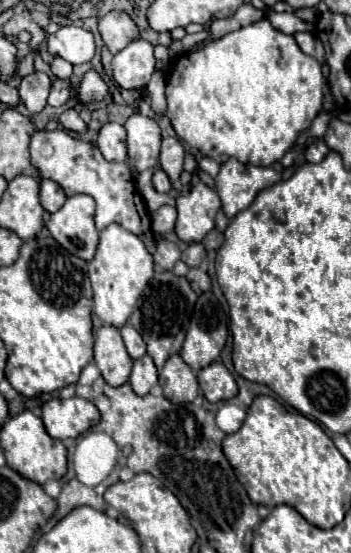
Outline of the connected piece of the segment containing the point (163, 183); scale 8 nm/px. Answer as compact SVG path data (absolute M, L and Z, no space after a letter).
M157 168L155 174L153 174L153 184L155 184L155 190L157 192L169 192L171 190L171 180L169 176L165 174L163 168Z

